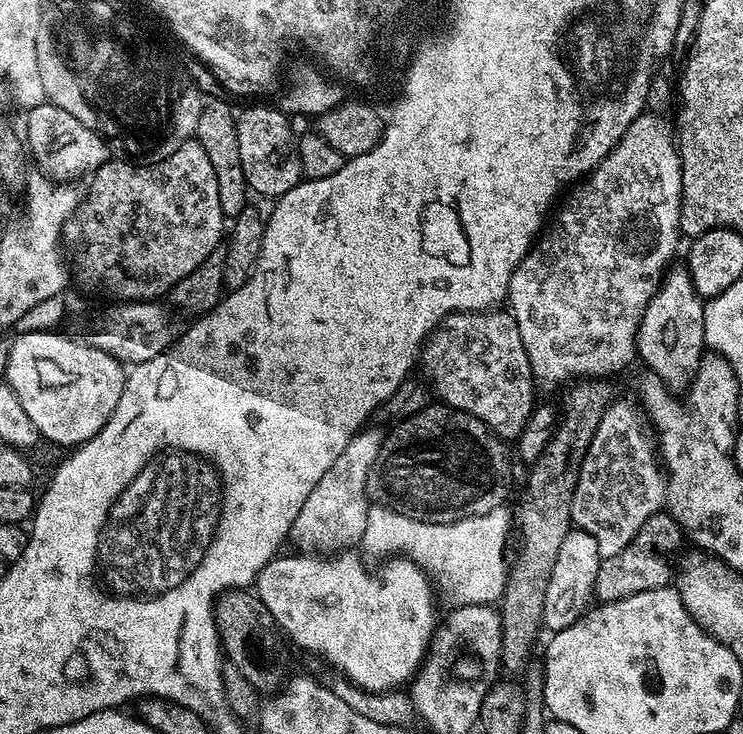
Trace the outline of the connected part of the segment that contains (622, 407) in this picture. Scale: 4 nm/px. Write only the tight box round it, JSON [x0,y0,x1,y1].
[572,399,666,557]

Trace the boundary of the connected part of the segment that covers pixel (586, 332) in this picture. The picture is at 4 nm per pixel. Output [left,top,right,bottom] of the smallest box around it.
[506,114,682,386]

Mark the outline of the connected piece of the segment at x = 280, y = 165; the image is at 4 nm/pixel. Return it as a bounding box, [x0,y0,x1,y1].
[237,106,301,198]

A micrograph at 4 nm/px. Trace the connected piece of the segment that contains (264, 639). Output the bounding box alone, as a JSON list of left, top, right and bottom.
[216,590,285,694]

